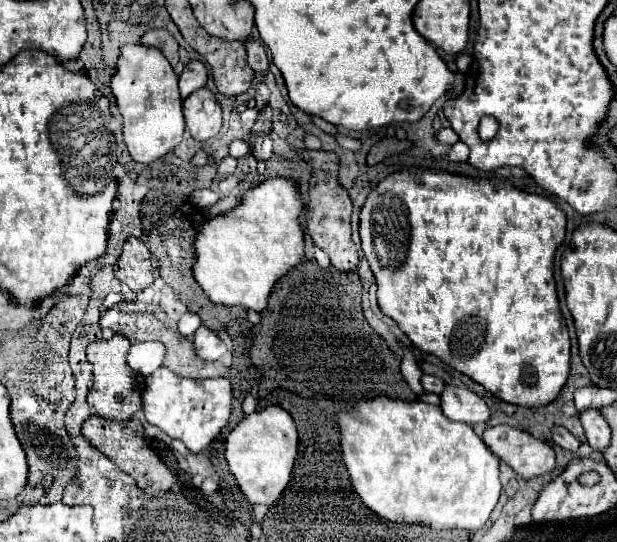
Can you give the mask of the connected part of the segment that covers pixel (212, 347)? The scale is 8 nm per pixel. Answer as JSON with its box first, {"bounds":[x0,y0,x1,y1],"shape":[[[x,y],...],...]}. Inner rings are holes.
{"bounds":[194,325,226,361],"shape":[[[200,325],[198,331],[194,333],[194,343],[196,343],[196,349],[198,349],[198,357],[208,359],[208,361],[220,359],[226,351],[226,345],[222,343],[222,339],[204,325]]]}

